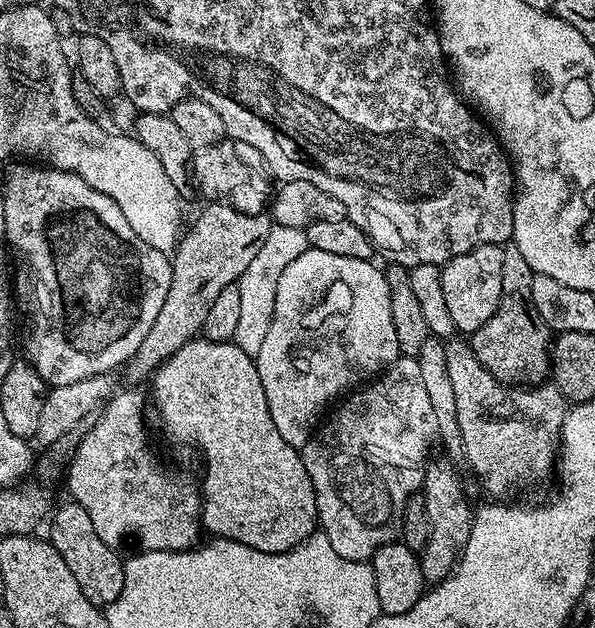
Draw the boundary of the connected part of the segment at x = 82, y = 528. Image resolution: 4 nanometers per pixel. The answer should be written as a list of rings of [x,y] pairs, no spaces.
[[[68,501],[65,507],[57,506],[51,516],[52,535],[50,542],[58,553],[62,553],[62,561],[74,573],[74,581],[78,581],[78,589],[86,593],[86,601],[90,601],[94,606],[104,609],[112,603],[122,593],[122,581],[124,580],[124,564],[121,556],[94,533],[94,525],[90,521],[90,516],[86,514],[86,509],[74,501]]]

